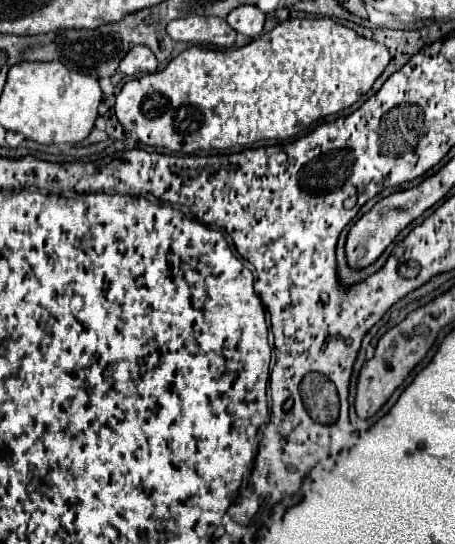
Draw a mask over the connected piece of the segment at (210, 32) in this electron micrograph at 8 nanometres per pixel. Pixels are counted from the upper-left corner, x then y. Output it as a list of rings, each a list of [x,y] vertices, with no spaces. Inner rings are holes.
[[[188,16],[168,24],[166,32],[176,42],[188,44],[212,44],[218,48],[230,48],[236,40],[236,32],[228,26],[226,20]]]

